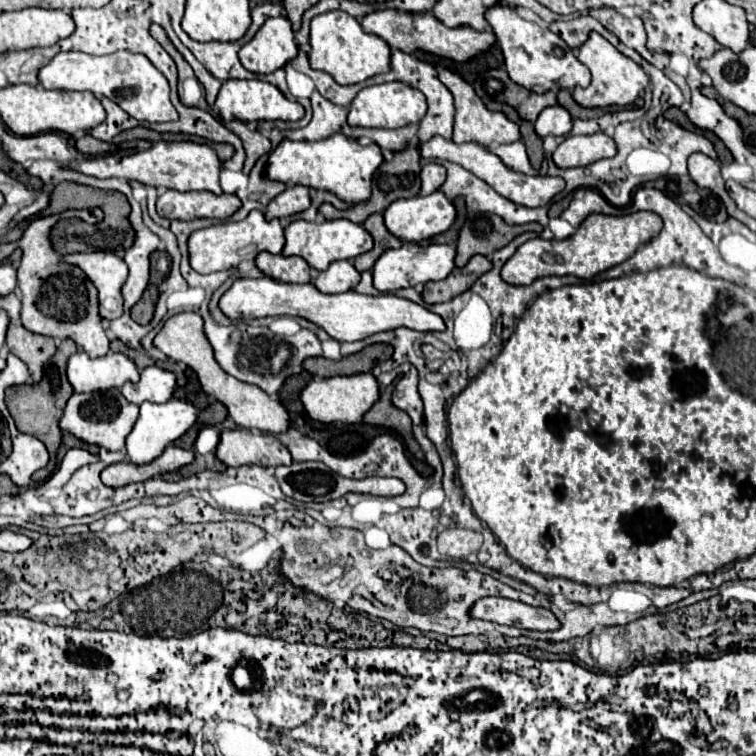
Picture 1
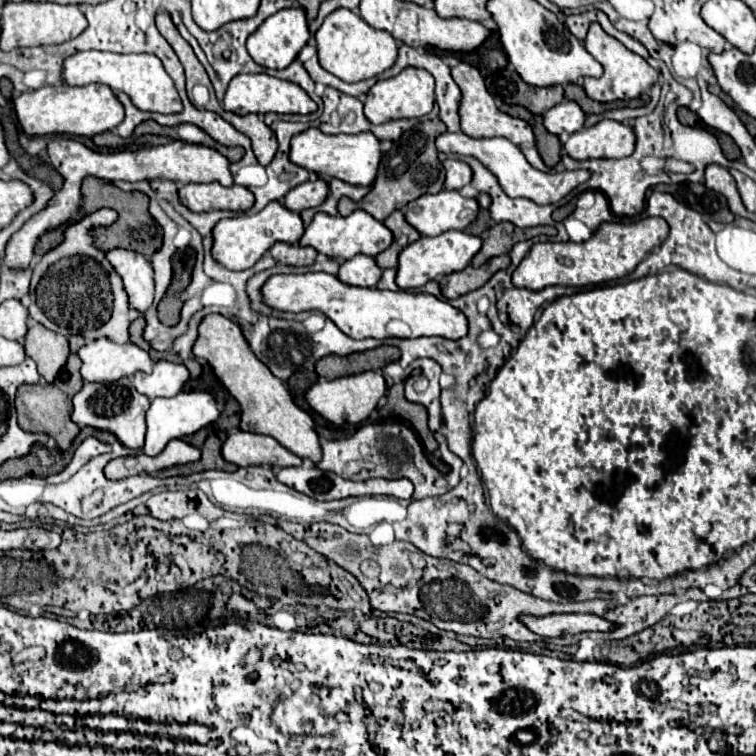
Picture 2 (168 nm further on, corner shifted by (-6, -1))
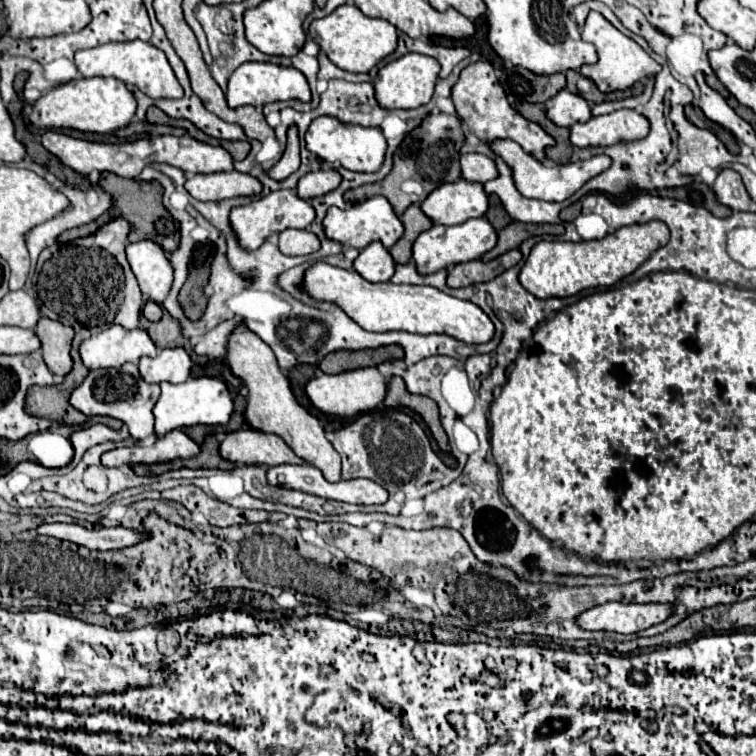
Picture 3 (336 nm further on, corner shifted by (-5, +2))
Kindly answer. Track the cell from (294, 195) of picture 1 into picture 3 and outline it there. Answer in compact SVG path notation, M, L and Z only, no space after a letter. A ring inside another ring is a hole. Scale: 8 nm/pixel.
M320 169L320 171L312 171L308 175L304 175L300 181L298 181L298 195L302 199L314 199L314 197L320 197L324 193L330 193L334 191L338 185L340 185L342 177L338 171L334 169Z

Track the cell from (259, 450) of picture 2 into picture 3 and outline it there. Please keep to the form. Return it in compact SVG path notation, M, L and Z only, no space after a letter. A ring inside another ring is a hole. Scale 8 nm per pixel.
M240 429L228 433L220 443L220 455L232 463L242 465L282 465L294 463L302 465L304 461L286 445L286 441L278 435L262 433L256 429Z

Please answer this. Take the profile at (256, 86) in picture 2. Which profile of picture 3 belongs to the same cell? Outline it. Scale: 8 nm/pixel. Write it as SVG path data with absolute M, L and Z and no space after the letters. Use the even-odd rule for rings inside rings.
M244 63L240 65L230 81L228 81L228 91L226 91L226 99L228 105L240 107L240 105L254 105L254 107L262 107L266 103L274 103L274 101L288 101L288 99L300 99L300 101L310 101L310 87L308 81L304 77L302 71L294 69L294 67L280 67L274 63Z

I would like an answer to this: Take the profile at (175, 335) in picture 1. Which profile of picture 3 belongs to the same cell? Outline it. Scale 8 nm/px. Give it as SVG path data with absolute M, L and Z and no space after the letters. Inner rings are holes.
M240 325L228 343L228 363L232 367L232 373L240 377L248 387L248 405L246 405L246 421L250 427L280 435L292 451L302 457L306 463L318 467L328 481L340 481L340 455L332 447L332 443L326 439L324 427L316 417L312 417L294 397L288 379L280 373L276 357L272 349L256 337L252 331L248 331L244 325Z

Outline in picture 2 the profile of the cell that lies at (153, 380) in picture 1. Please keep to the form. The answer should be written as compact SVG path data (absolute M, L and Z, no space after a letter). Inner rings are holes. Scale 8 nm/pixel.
M155 362L151 374L137 372L133 376L133 384L137 392L147 396L149 400L153 398L169 398L175 396L183 384L187 382L189 372L183 364L173 364L173 362Z

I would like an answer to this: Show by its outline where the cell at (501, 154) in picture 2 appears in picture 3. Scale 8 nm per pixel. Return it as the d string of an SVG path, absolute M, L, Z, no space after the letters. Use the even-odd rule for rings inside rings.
M492 141L490 145L492 145L494 153L502 155L504 161L510 165L518 191L524 197L532 197L532 199L540 199L540 201L564 201L564 199L572 197L586 181L600 175L602 171L606 171L612 165L612 159L608 155L594 155L594 157L584 159L584 161L572 161L572 163L566 163L566 165L548 167L548 165L536 161L532 155L528 155L514 141Z

